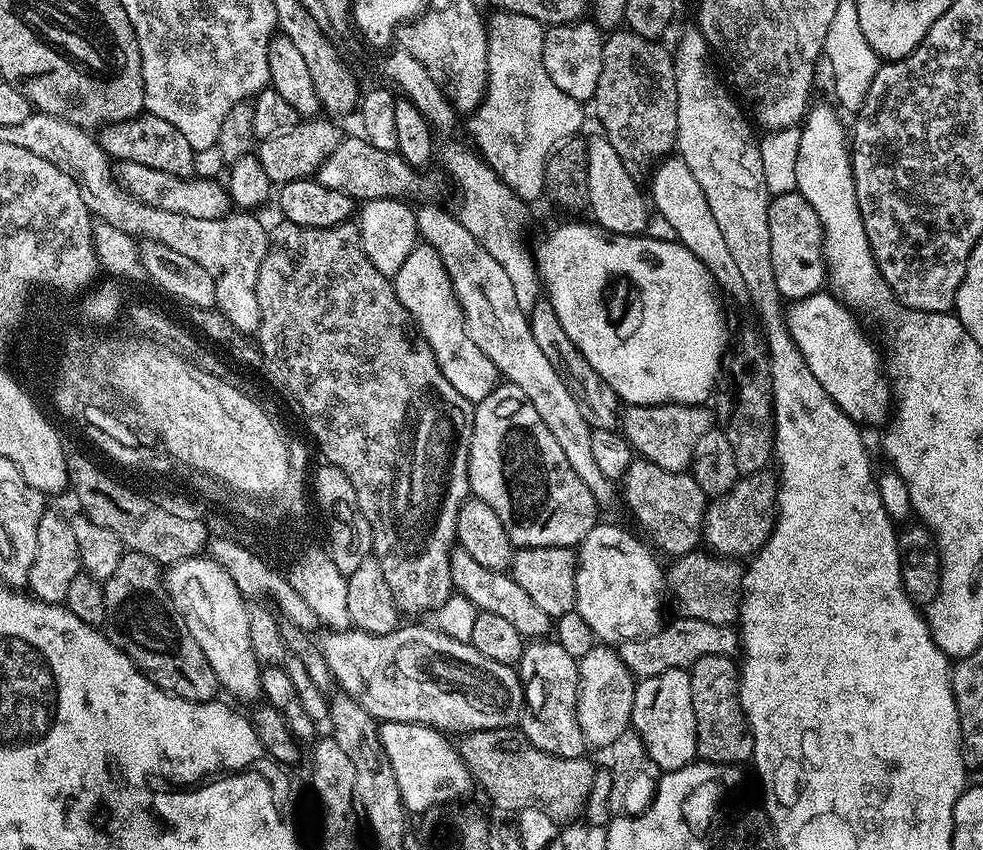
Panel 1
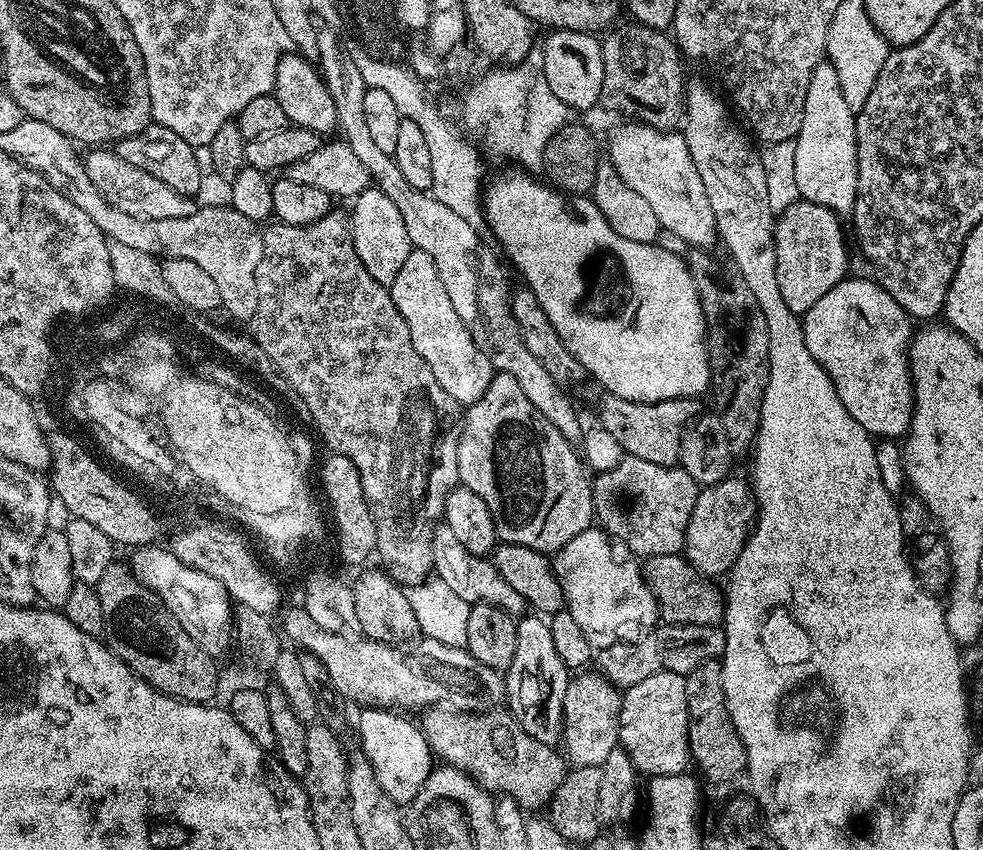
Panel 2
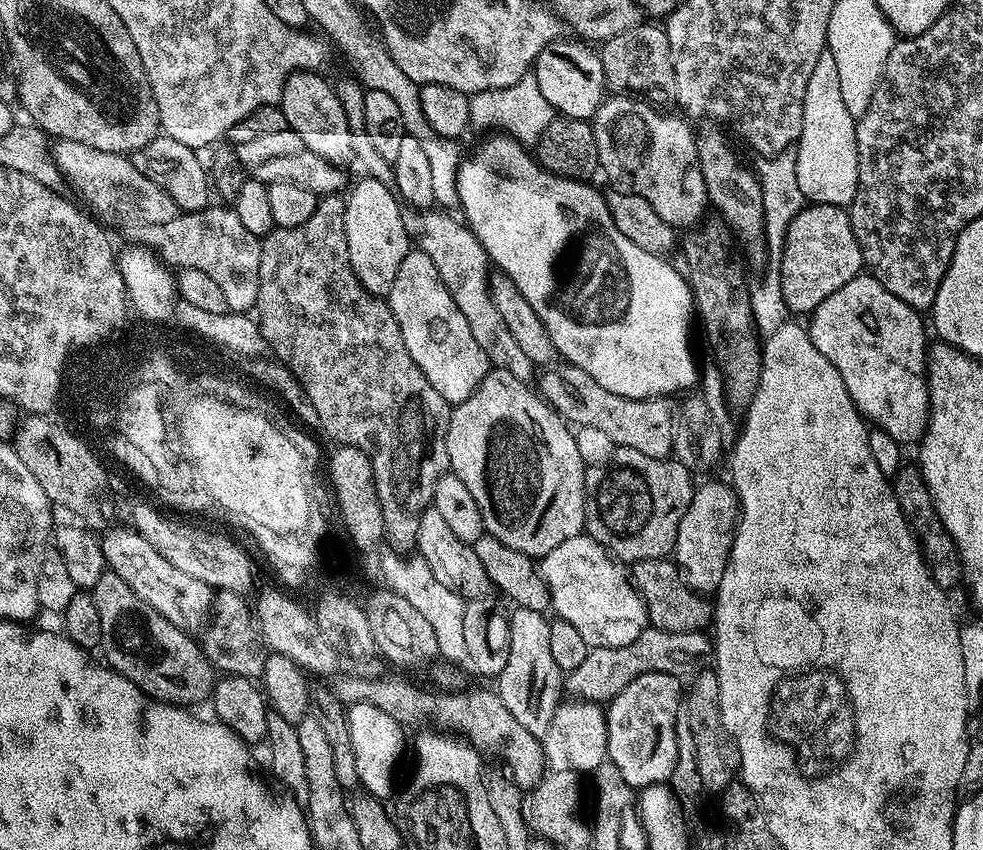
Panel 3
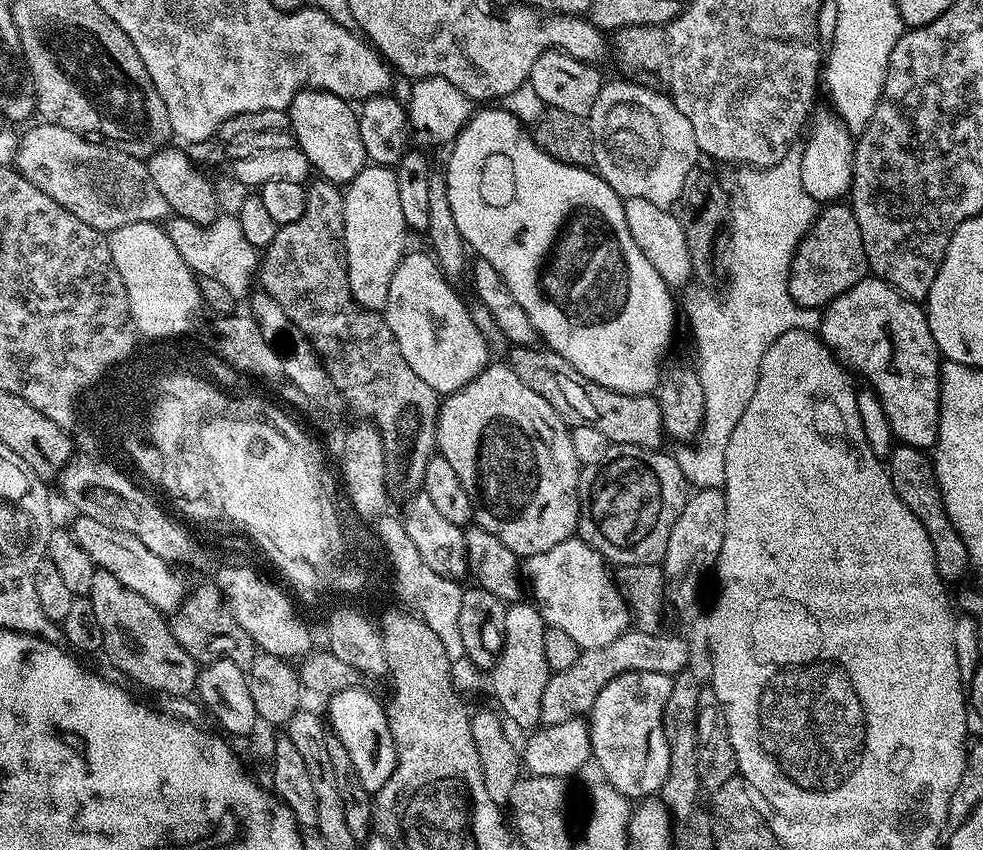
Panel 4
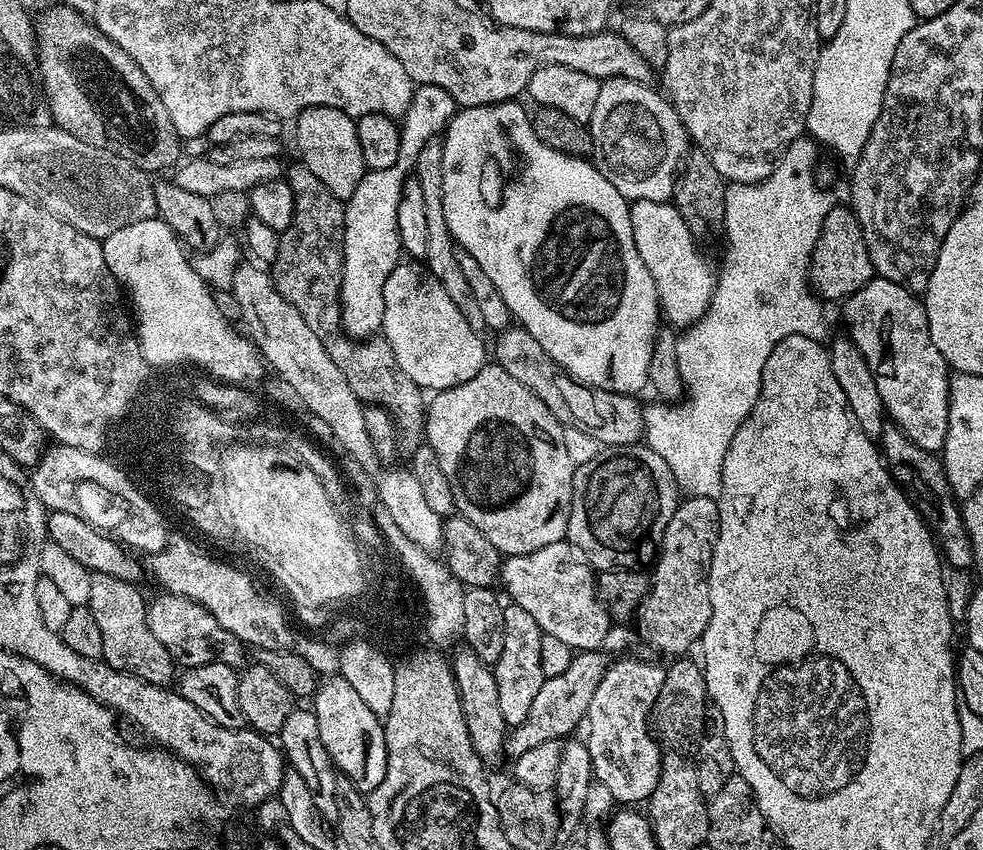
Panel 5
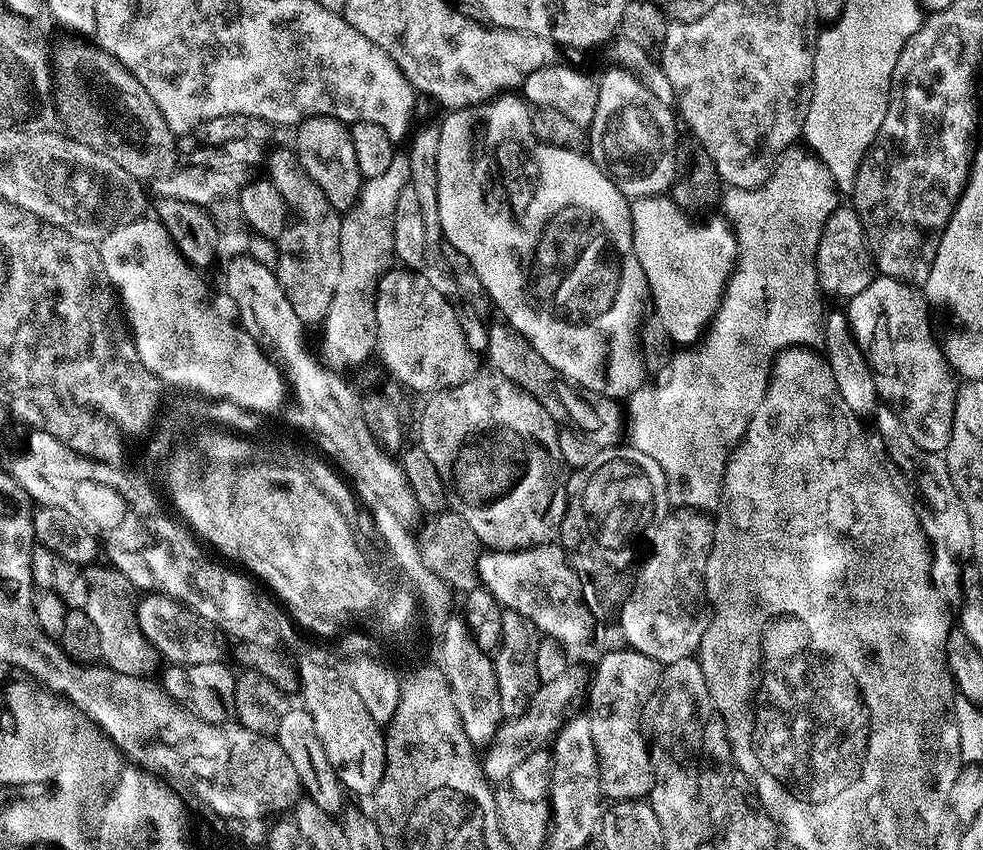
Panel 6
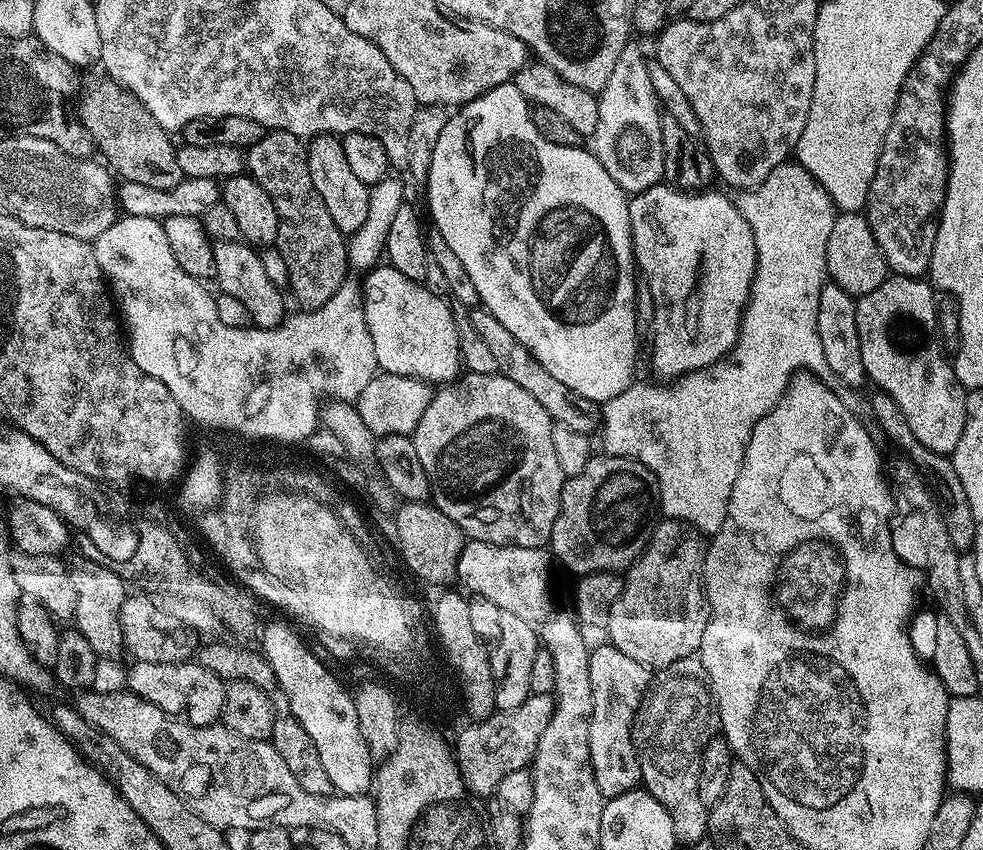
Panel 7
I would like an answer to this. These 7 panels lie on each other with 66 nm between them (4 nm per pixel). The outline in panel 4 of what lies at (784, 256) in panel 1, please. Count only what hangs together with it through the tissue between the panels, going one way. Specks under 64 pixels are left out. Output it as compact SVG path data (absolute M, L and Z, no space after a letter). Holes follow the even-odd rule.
M832 202L825 208L828 209L817 215L792 259L788 289L798 306L823 309L834 298L846 294L850 286L865 280L870 272L862 230L858 230L858 218L854 218L851 207Z

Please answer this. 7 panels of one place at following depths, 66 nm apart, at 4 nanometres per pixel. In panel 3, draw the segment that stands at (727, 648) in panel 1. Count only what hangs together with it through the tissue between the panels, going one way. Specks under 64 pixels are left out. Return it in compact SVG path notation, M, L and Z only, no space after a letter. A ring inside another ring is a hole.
M649 627L634 642L630 642L630 646L622 646L621 648L594 648L587 654L586 658L580 665L578 670L567 673L566 688L568 684L568 696L578 700L591 700L593 702L607 702L618 695L626 686L630 686L630 682L634 678L638 678L642 674L650 674L651 672L661 672L662 674L670 674L677 678L687 677L689 674L695 673L701 667L700 664L704 659L709 659L710 653L713 651L714 644L711 639L704 637L703 631L698 632L664 632L661 628Z

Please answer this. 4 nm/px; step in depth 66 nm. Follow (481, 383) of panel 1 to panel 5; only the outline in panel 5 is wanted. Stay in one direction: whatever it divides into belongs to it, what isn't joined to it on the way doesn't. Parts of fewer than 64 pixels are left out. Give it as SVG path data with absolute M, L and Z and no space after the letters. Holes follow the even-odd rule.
M401 262L397 264L395 270L390 274L390 278L386 278L386 286L384 287L384 323L382 325L383 339L387 340L388 345L392 348L394 358L398 362L398 366L402 370L402 374L406 374L406 378L410 378L421 390L427 389L428 372L432 376L440 376L445 372L446 375L456 375L455 379L459 382L470 382L470 378L474 378L474 374L478 374L478 370L482 370L486 363L484 357L484 344L480 341L481 333L470 326L470 323L462 316L457 306L454 306L453 299L446 294L446 289L442 286L442 282L438 282L438 278L434 278L434 274L428 271L427 267L420 262Z

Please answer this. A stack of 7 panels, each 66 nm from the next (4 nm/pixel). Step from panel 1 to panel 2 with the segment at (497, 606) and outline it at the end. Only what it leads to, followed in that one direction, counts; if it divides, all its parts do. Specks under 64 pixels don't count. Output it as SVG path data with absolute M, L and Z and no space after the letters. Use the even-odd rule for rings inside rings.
M443 526L437 527L432 534L432 572L436 578L450 586L450 589L454 590L455 594L464 599L468 605L498 606L514 618L519 617L525 611L526 605L522 594L518 594L518 590L514 590L506 582L506 578L498 574L491 559L470 554L470 550L466 550L466 546L458 542L458 537Z

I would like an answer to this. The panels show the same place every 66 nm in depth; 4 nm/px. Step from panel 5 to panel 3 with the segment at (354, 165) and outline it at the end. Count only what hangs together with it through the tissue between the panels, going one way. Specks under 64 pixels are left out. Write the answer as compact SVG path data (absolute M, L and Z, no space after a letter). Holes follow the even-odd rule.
M294 72L284 84L282 98L278 107L286 114L288 127L298 134L301 145L307 151L326 158L337 166L348 166L355 161L355 138L347 122L346 111L338 100L338 94L331 83L329 85L315 72Z

